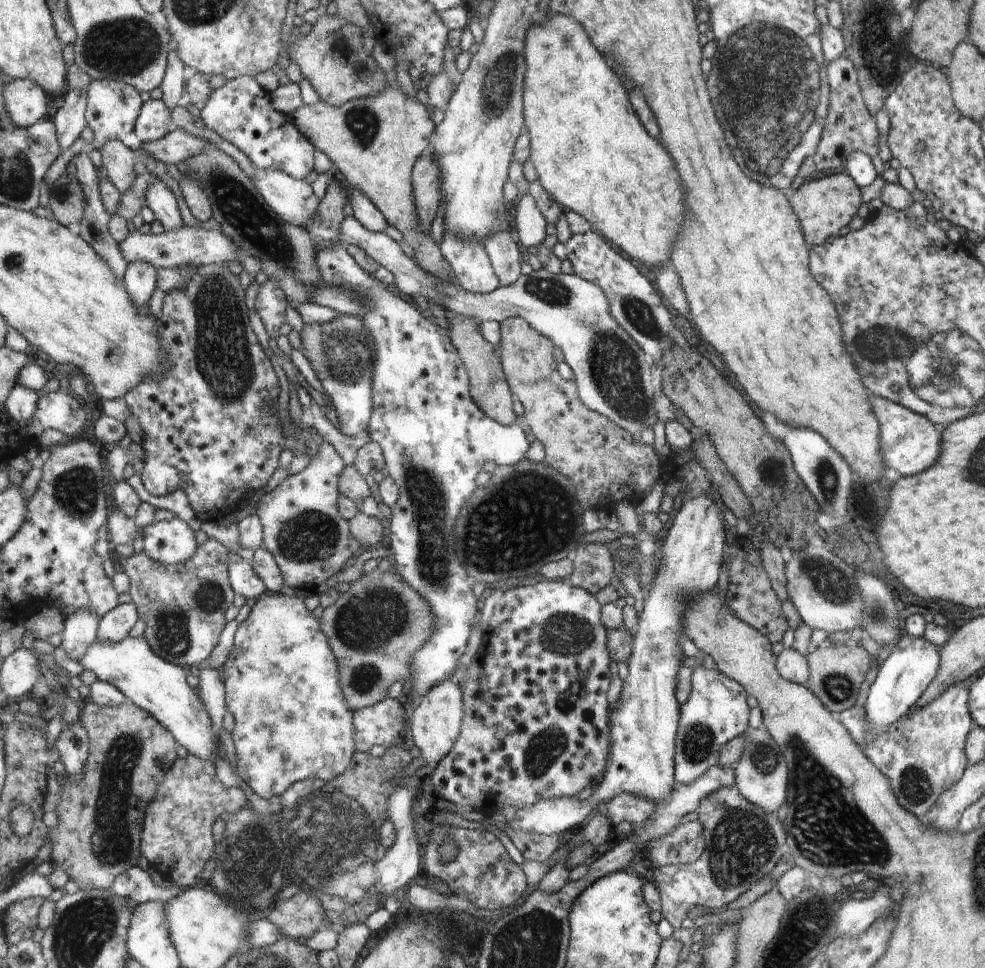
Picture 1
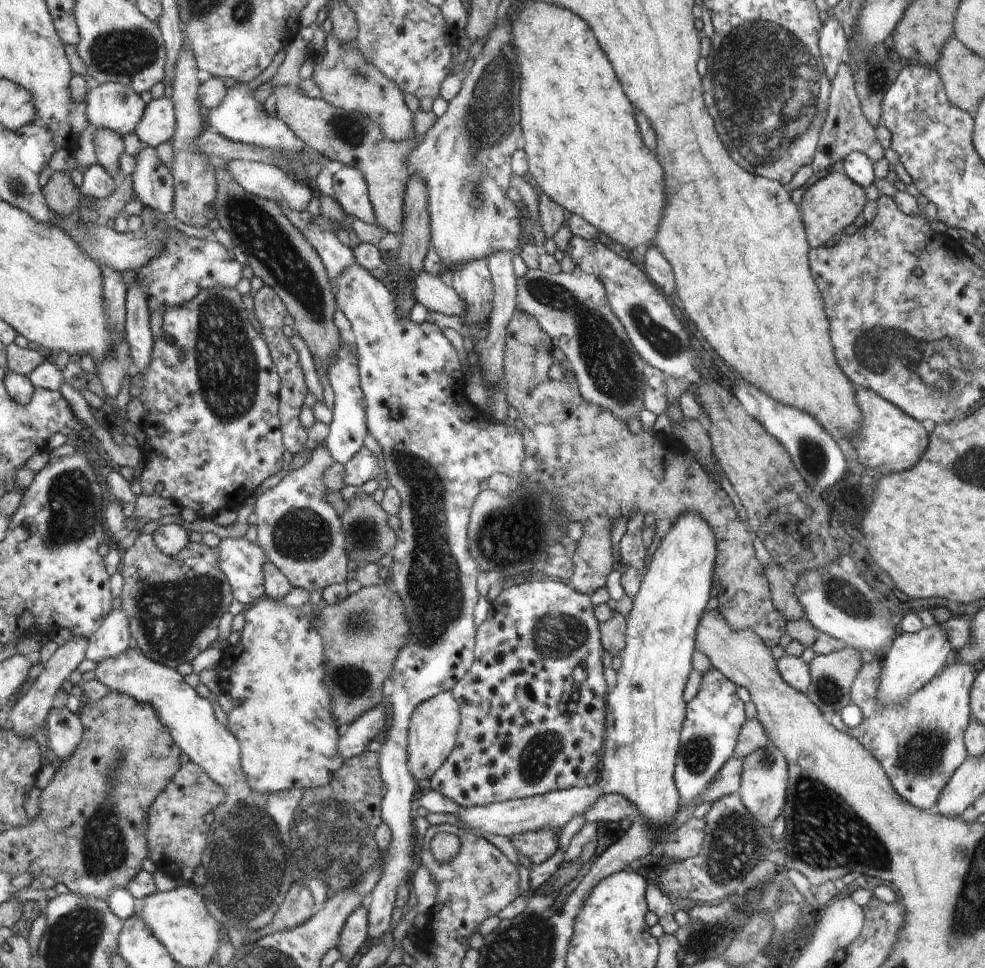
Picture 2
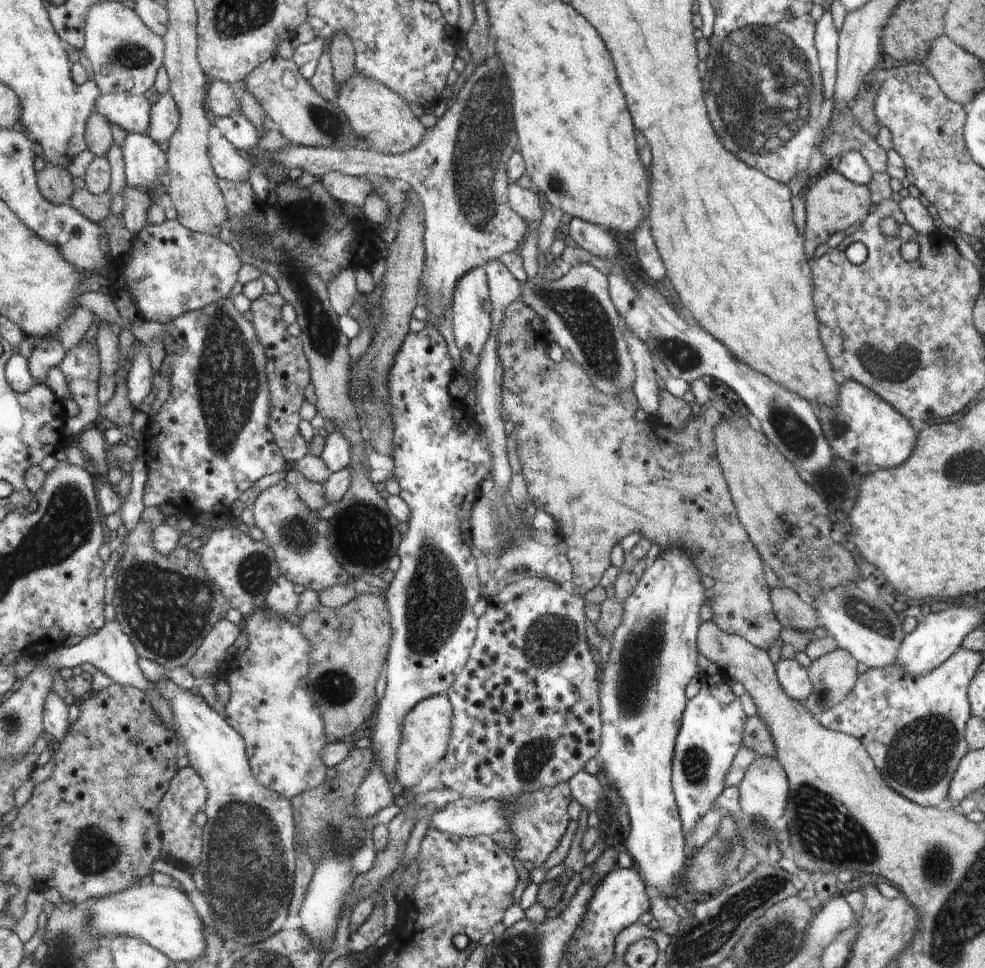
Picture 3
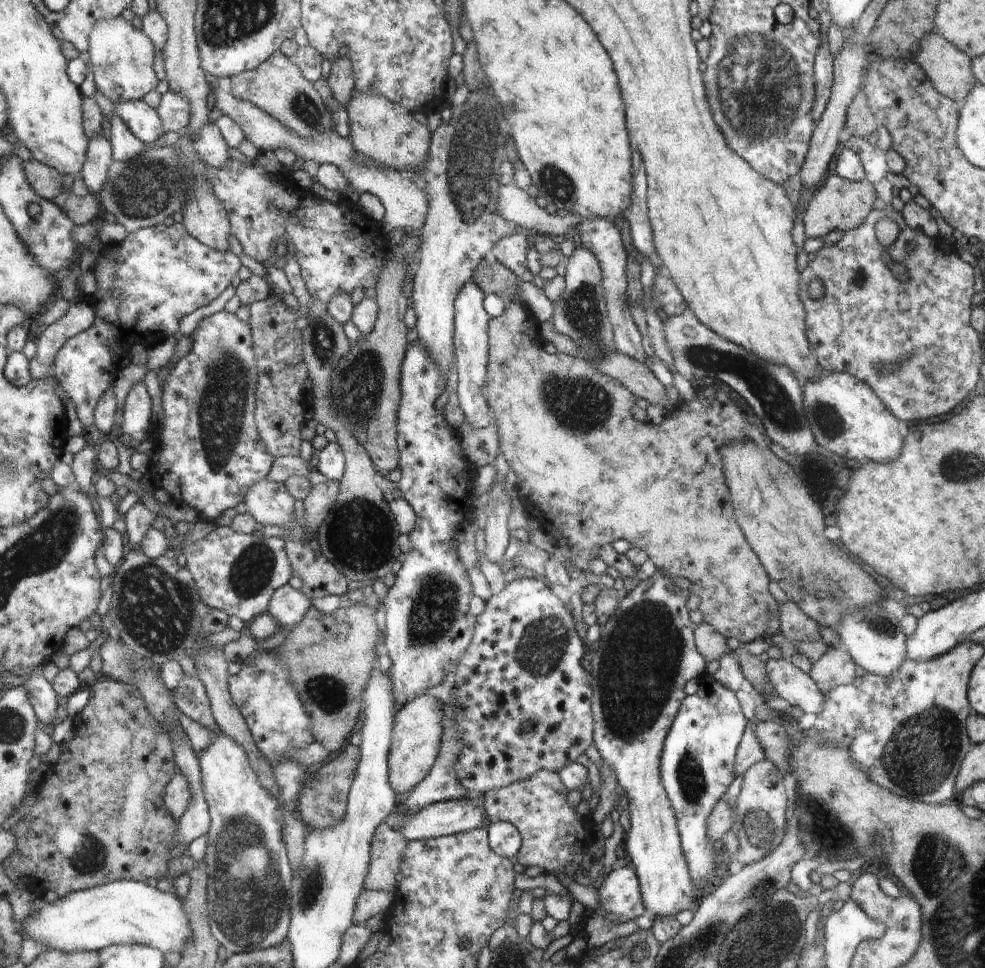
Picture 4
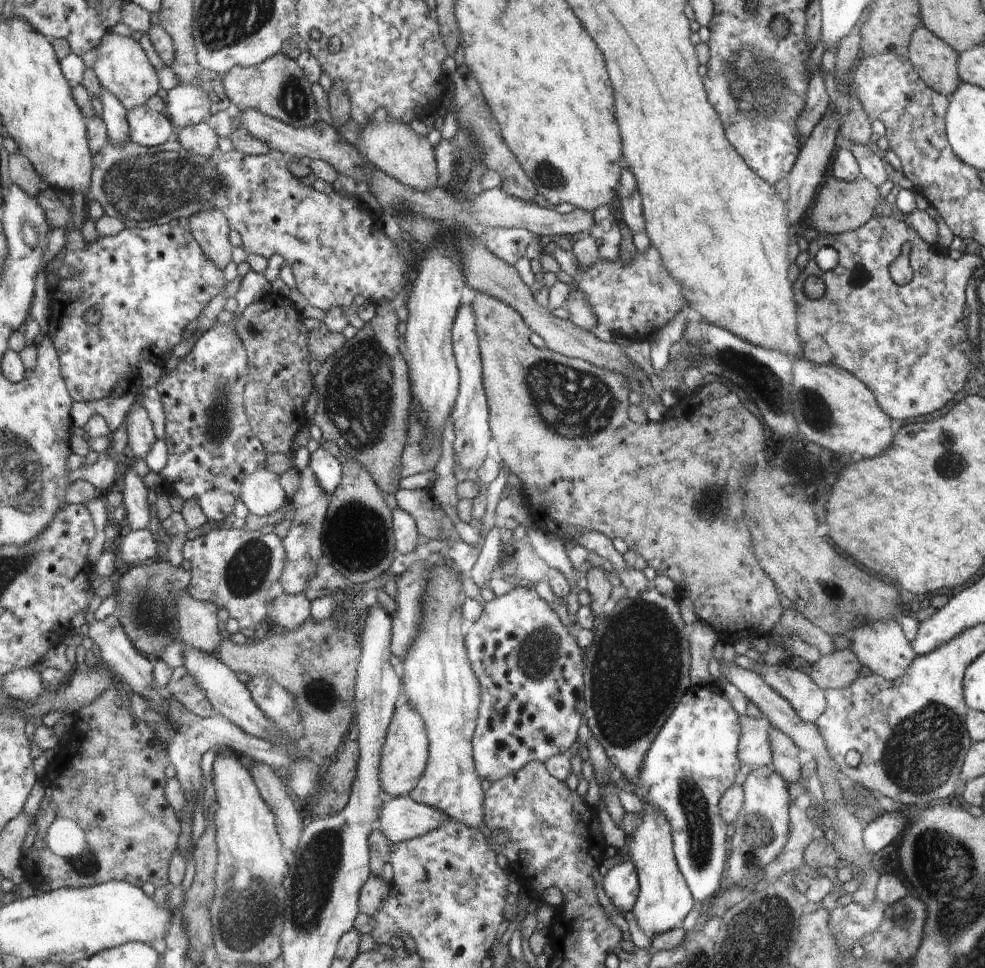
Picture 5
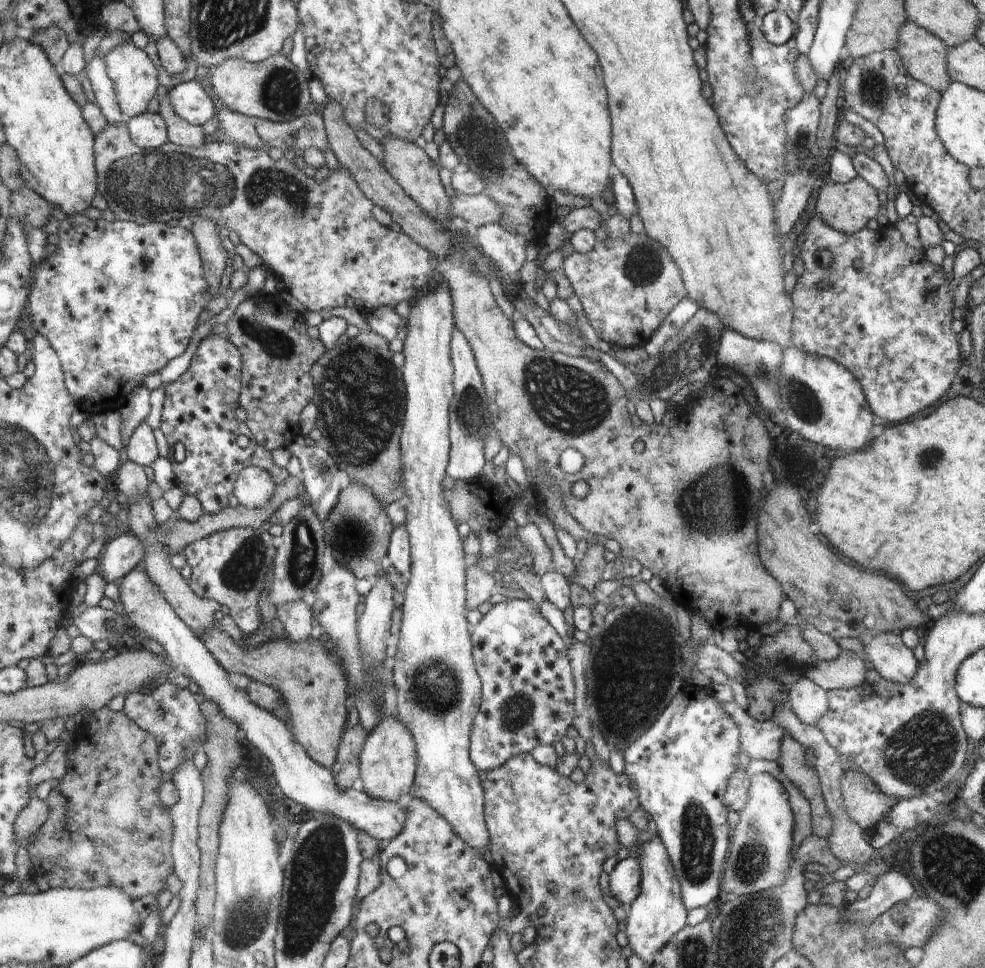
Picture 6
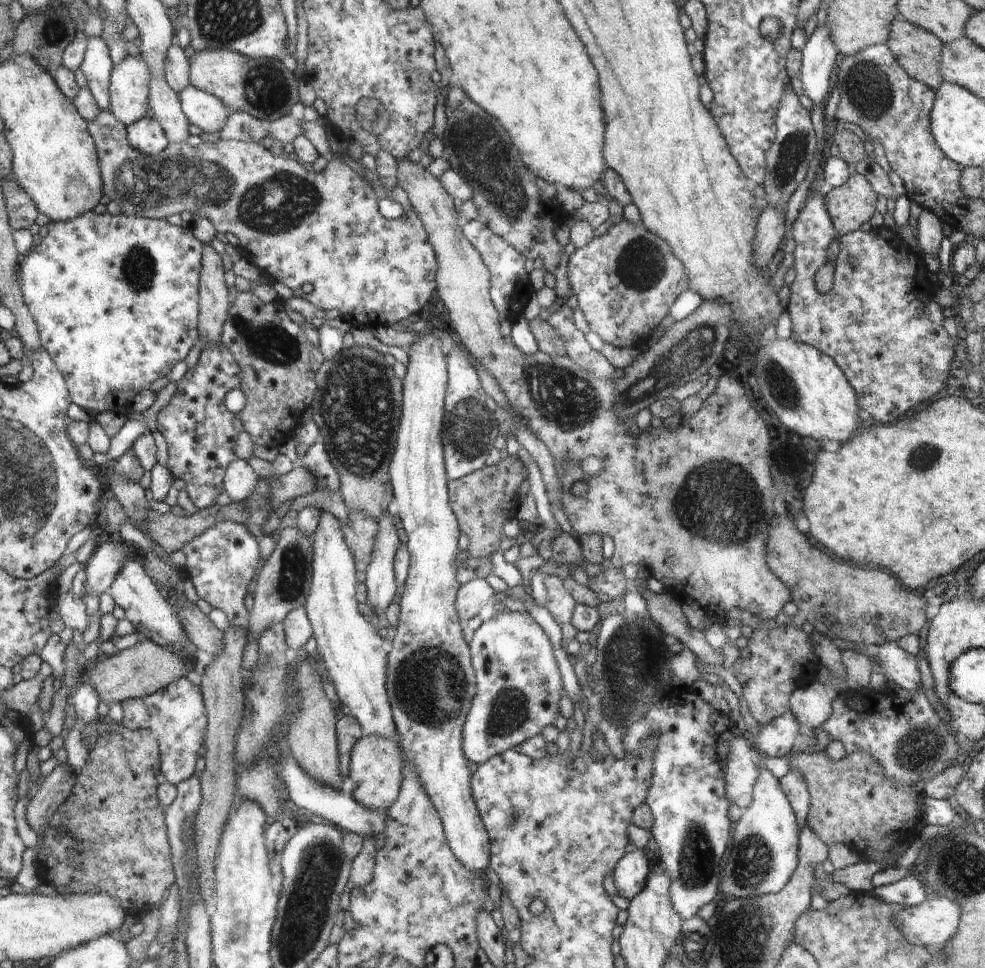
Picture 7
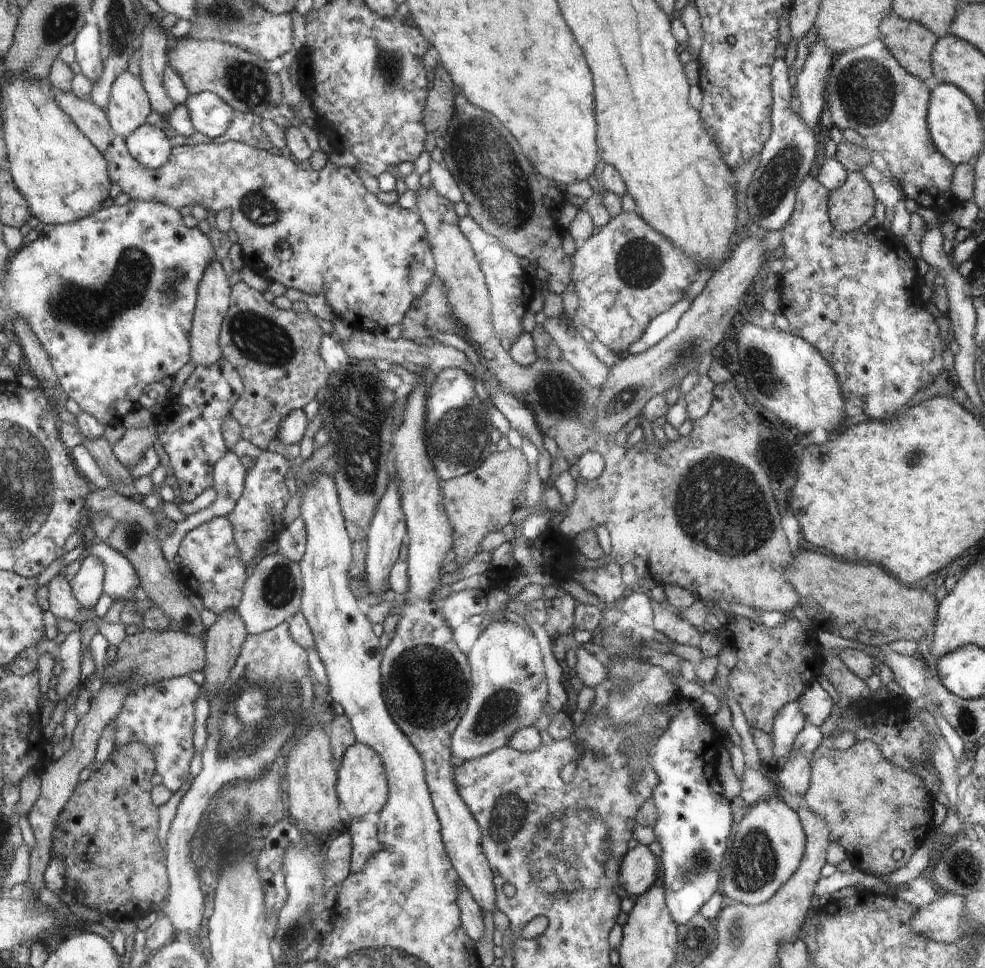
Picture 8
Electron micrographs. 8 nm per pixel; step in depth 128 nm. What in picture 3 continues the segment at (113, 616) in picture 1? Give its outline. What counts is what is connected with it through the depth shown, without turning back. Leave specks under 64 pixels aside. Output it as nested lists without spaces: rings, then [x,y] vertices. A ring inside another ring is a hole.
[[[115,618],[113,621],[108,622],[101,631],[83,639],[79,644],[69,648],[60,647],[58,650],[52,651],[48,656],[44,656],[41,661],[37,662],[36,667],[39,667],[44,661],[47,661],[52,668],[59,668],[61,670],[62,668],[76,668],[76,666],[82,666],[82,664],[90,662],[90,664],[93,664],[100,671],[106,671],[106,674],[109,674],[116,683],[137,686],[153,698],[155,709],[160,713],[161,718],[166,721],[166,724],[176,732],[177,737],[183,745],[182,735],[177,732],[178,726],[175,724],[176,720],[173,706],[169,700],[163,697],[163,694],[156,688],[156,685],[144,674],[139,663],[140,657],[136,645],[126,634],[122,623]]]

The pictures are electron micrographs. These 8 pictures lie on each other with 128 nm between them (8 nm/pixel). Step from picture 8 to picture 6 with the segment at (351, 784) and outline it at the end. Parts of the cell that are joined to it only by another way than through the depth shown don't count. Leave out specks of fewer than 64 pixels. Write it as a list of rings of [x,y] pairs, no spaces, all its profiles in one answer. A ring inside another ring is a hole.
[[[397,716],[382,718],[364,741],[359,756],[361,778],[358,788],[375,799],[397,802],[402,794],[412,791],[416,758],[416,743],[410,730]]]

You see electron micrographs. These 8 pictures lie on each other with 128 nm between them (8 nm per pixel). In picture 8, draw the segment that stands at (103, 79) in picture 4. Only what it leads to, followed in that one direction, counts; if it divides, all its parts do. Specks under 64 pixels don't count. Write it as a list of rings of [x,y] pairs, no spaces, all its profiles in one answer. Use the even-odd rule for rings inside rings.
[[[126,71],[114,83],[112,100],[106,109],[114,130],[125,139],[148,123],[153,104],[141,76]]]

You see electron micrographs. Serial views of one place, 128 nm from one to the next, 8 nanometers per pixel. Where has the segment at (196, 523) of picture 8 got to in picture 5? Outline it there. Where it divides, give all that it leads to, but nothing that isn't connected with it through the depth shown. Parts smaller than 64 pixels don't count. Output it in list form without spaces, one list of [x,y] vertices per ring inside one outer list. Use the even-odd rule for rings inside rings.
[[[266,469],[255,470],[248,475],[243,484],[241,500],[250,513],[259,517],[283,511],[290,504],[279,476]]]

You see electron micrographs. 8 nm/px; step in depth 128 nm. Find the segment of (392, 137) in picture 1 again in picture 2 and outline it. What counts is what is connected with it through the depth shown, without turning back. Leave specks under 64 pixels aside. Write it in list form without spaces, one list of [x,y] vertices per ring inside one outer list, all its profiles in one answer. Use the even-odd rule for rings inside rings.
[[[298,34],[291,40],[286,50],[285,59],[270,80],[274,83],[272,93],[276,93],[276,112],[302,140],[308,150],[320,156],[342,162],[342,164],[357,168],[367,182],[369,197],[374,209],[377,224],[386,231],[400,234],[403,232],[403,208],[406,198],[408,178],[411,178],[413,168],[408,160],[416,145],[424,135],[436,124],[438,118],[432,111],[416,111],[414,114],[415,135],[403,141],[388,140],[380,125],[369,116],[358,111],[347,111],[328,104],[324,99],[311,99],[302,95],[299,84],[302,81],[298,70],[309,56],[308,42]]]

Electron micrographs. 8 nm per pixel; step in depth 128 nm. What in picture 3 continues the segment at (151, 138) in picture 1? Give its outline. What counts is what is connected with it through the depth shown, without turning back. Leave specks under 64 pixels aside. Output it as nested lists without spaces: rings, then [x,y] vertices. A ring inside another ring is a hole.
[[[172,92],[164,95],[154,106],[151,130],[147,136],[164,144],[179,131],[182,124],[182,112]]]

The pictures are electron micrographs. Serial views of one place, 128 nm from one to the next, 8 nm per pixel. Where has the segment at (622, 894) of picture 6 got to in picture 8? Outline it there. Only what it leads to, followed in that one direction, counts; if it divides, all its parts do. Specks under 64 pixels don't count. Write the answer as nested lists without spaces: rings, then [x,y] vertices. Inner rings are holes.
[[[637,845],[627,852],[619,872],[620,886],[632,896],[646,895],[648,888],[656,882],[658,860],[650,852],[648,845]]]

